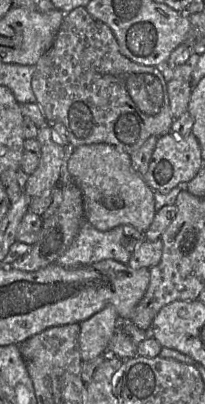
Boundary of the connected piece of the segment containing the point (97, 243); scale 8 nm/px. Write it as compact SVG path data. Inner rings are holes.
M85 219L75 240L56 264L74 268L107 259L127 264L132 253L121 245L122 233L122 226L99 231Z

